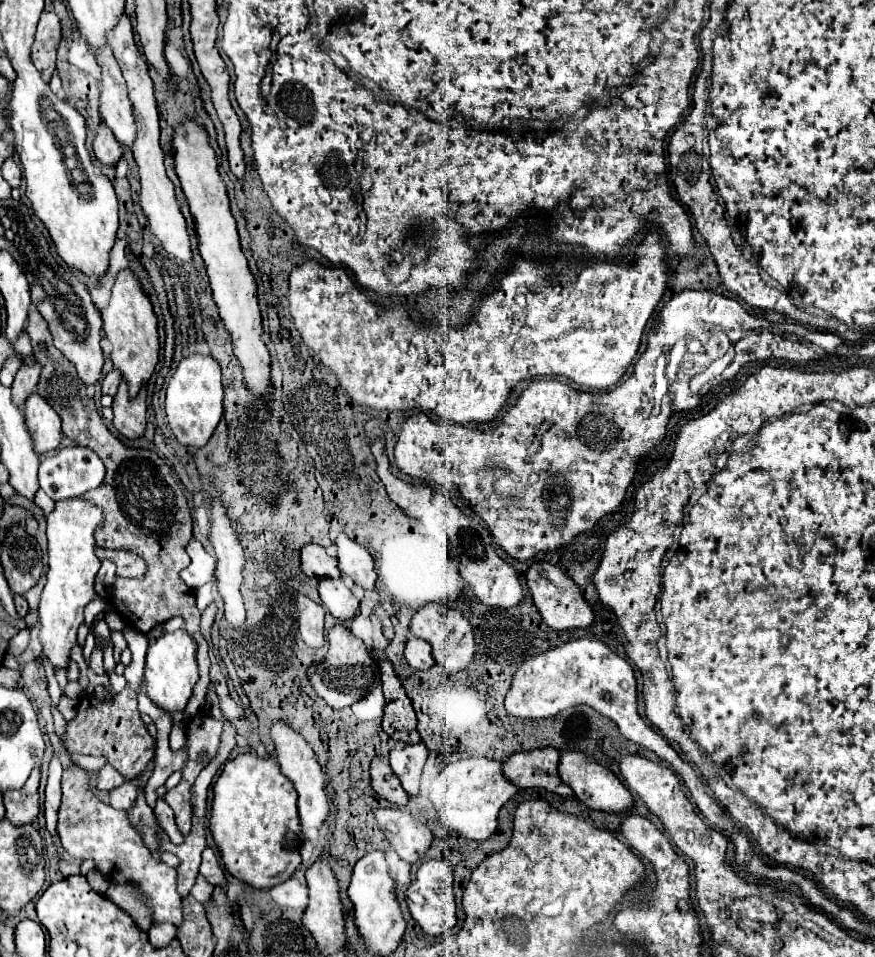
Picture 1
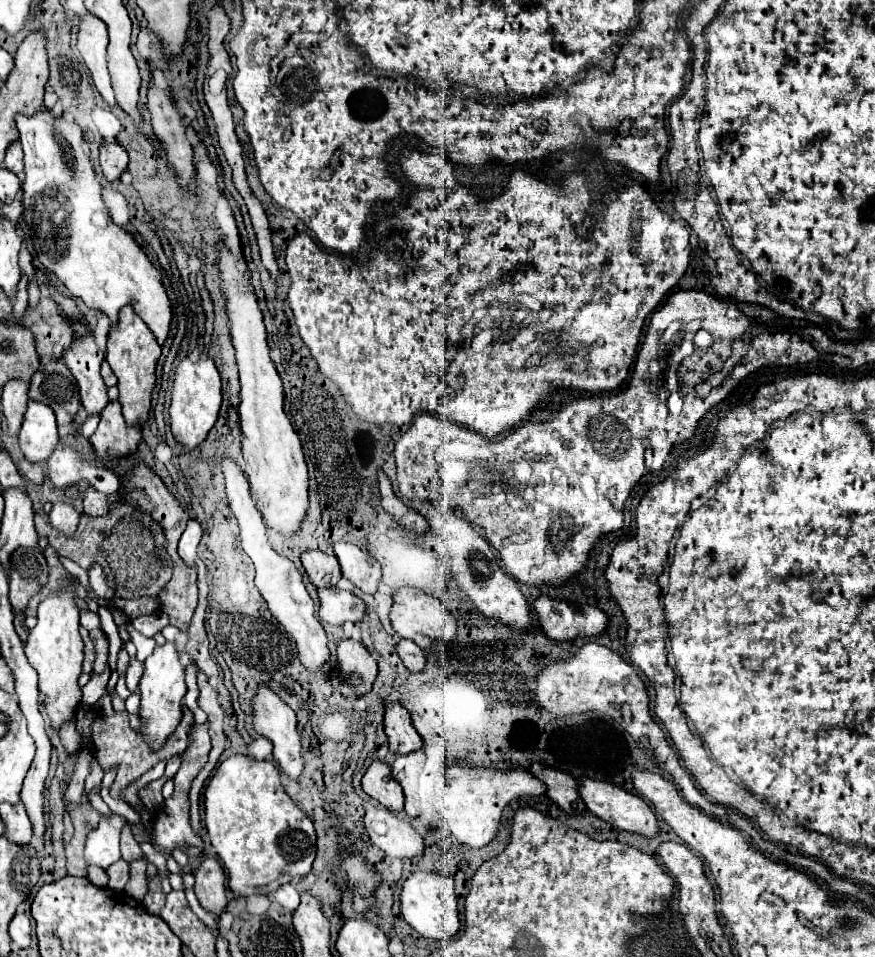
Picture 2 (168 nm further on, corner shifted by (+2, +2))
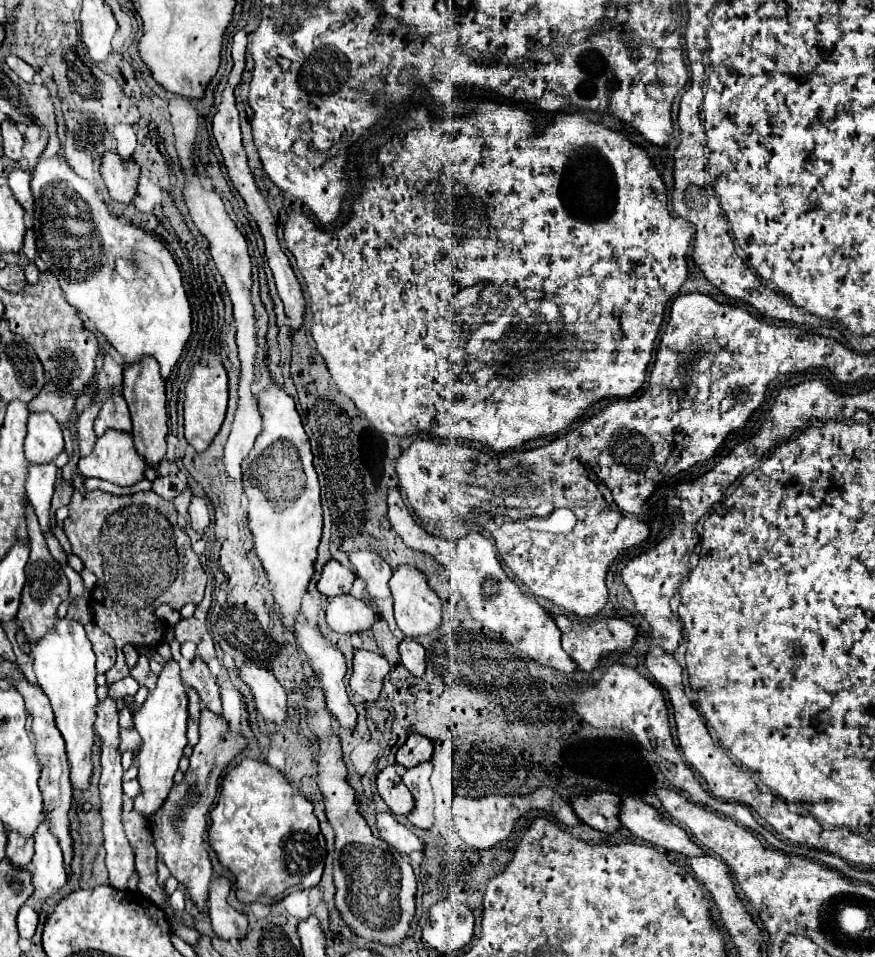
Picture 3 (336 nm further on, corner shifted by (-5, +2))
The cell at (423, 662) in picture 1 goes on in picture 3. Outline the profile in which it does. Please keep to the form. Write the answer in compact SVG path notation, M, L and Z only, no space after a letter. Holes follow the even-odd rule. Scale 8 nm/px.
M404 639L402 643L400 643L400 655L402 655L402 663L404 663L404 667L412 673L412 675L416 675L416 677L420 677L420 675L424 675L424 669L426 669L426 655L424 655L424 647L418 643L418 641L414 641L414 639Z

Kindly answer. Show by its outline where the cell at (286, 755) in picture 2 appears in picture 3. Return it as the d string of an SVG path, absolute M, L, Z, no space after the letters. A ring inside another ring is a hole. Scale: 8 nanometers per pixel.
M252 663L242 665L238 673L240 679L250 687L256 701L256 709L264 717L264 721L282 727L288 715L288 705L286 705L286 691L276 681L276 677L270 671Z

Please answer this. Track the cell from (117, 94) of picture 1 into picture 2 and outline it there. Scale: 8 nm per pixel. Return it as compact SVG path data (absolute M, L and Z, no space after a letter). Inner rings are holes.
M91 13L83 15L81 23L79 23L77 49L83 55L87 67L93 75L95 87L99 89L103 99L109 105L115 105L117 101L115 101L115 93L113 93L113 87L111 87L109 69L107 69L107 41L109 41L107 25Z

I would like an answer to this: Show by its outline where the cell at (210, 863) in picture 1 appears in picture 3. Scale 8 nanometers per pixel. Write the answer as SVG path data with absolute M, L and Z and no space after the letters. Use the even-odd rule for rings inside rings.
M212 875L210 893L208 893L208 915L212 921L212 929L224 941L242 939L246 935L246 917L228 905L228 893L232 889L232 881L228 877Z

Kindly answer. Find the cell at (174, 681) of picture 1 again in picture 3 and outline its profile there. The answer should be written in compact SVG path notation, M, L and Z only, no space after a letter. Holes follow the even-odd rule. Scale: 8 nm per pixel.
M168 643L158 645L158 653L164 657L162 673L158 675L154 691L150 691L144 705L134 713L134 727L142 737L142 749L138 753L138 781L142 793L134 799L134 811L144 817L150 817L166 799L172 777L178 771L178 761L182 757L182 749L186 747L186 719L188 719L188 697L186 687L180 677L178 661L172 659L168 651Z

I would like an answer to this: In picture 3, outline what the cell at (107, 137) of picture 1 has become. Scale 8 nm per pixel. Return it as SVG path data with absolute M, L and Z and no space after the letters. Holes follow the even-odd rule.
M106 151L102 155L100 173L114 201L120 203L132 201L138 185L138 173L140 173L140 167L132 159L124 159L114 151Z

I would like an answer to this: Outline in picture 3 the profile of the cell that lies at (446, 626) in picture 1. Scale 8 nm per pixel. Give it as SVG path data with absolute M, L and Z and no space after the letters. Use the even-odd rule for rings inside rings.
M406 565L394 569L394 575L390 579L390 589L392 589L392 599L394 599L394 617L400 631L406 637L416 639L420 635L428 635L436 631L442 625L442 603L438 595L428 587L426 577L422 577L418 569L412 569Z

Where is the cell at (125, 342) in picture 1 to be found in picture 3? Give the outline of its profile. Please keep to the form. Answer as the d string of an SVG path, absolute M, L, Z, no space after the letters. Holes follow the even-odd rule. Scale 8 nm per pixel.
M142 357L138 363L128 363L124 367L124 383L122 383L122 397L128 403L132 413L132 433L134 443L140 455L144 455L148 465L156 465L166 453L166 389L164 379L160 377L160 367L154 357Z

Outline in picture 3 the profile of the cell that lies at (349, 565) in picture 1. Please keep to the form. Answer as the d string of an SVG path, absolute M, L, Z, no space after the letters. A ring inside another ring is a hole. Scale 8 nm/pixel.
M352 551L350 563L352 563L356 577L366 581L370 597L374 597L374 599L390 597L388 581L392 577L392 569L378 553L374 553L374 551Z

